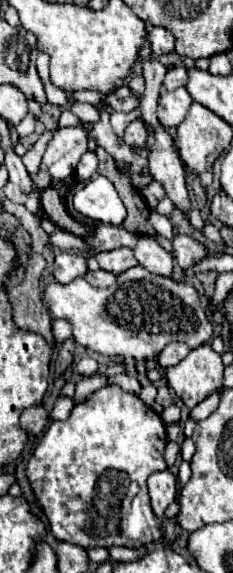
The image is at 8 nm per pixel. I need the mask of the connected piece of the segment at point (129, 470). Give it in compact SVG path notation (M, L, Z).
M106 385L88 401L78 403L66 421L52 421L46 435L34 449L26 473L44 515L50 521L50 531L58 541L68 541L88 547L144 547L164 541L158 517L150 507L146 479L154 471L166 469L164 463L166 427L152 407L144 405L136 395L122 391L118 385Z

